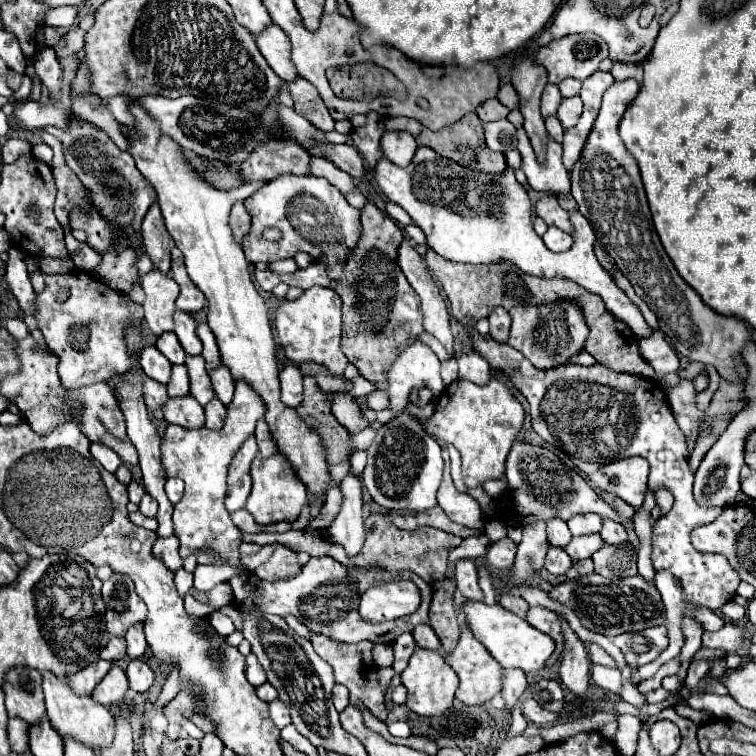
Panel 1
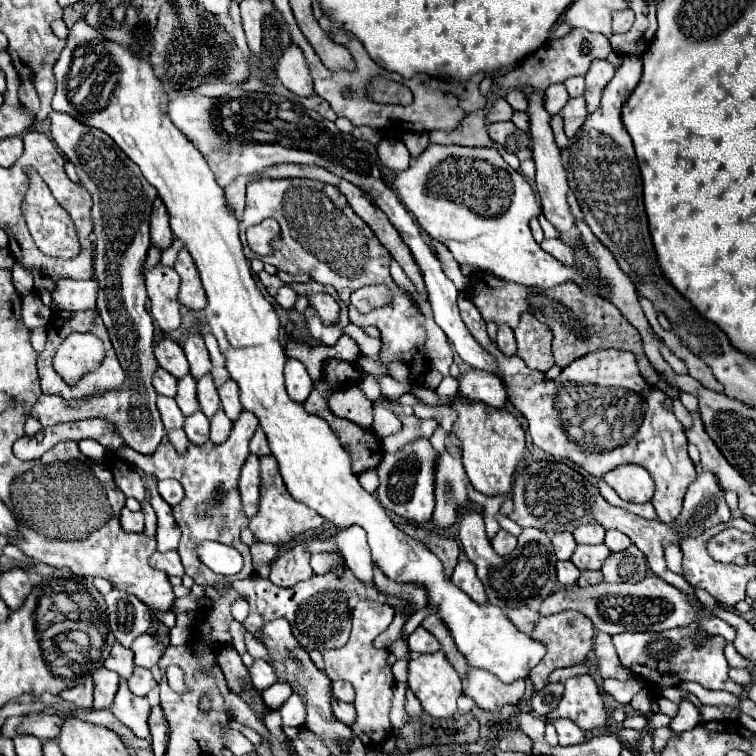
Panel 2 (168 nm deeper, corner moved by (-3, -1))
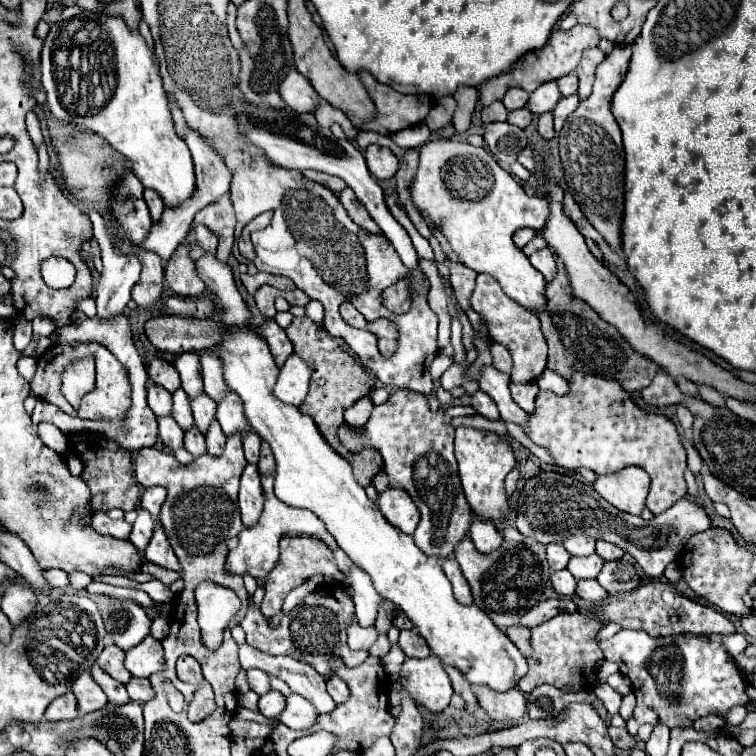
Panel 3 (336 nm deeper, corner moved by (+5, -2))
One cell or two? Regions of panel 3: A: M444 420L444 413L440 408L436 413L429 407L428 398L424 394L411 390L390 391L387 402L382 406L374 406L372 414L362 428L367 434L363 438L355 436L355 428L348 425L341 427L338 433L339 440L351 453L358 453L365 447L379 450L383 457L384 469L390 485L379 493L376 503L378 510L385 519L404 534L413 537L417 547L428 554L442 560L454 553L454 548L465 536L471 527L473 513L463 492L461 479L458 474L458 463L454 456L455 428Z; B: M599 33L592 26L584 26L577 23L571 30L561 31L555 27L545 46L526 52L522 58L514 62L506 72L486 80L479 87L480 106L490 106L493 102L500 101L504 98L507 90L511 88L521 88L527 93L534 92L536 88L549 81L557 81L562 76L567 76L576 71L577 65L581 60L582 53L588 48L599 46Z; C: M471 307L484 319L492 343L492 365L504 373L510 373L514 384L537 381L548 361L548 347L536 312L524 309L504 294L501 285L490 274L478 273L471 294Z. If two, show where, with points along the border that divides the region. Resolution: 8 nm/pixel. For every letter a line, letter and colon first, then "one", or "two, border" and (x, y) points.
A: two, border (389, 485), (404, 489), (419, 512), (419, 521), (412, 535)
B: one
C: two, border (492, 341), (500, 342), (509, 352), (512, 361), (510, 373)

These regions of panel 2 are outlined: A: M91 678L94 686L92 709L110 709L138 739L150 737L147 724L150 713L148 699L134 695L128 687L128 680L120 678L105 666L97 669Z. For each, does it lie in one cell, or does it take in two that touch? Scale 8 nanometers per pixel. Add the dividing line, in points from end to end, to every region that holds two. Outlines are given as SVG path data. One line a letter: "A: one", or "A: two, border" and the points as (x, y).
A: two, border (120, 678), (116, 693), (110, 708)

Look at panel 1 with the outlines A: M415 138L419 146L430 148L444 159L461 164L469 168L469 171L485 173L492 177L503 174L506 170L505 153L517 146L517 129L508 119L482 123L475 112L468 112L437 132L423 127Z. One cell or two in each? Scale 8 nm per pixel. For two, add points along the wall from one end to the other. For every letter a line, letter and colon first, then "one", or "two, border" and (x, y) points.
A: two, border (483, 123), (482, 130), (485, 143), (491, 149), (504, 153)

